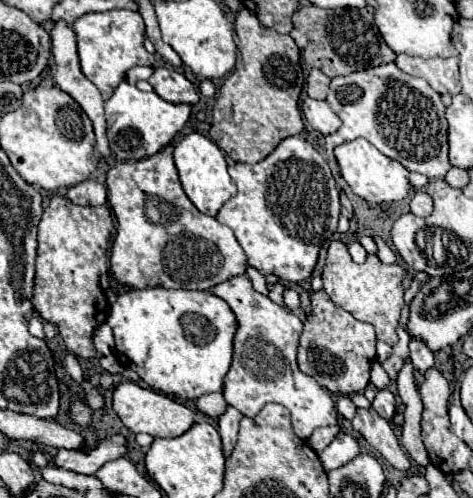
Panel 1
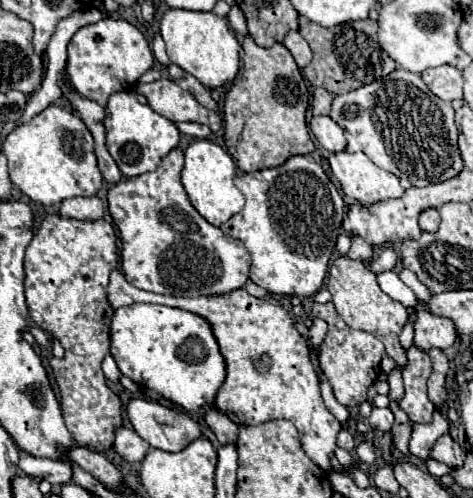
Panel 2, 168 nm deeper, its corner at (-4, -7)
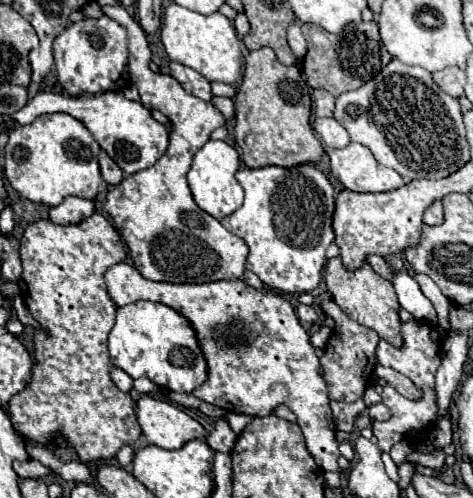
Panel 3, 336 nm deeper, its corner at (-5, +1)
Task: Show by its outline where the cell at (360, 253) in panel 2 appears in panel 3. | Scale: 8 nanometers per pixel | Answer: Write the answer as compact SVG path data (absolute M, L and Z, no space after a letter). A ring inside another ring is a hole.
M378 254L368 256L368 264L370 264L370 266L372 266L380 276L392 280L392 272L390 272L390 268L388 268L388 262L386 262L382 256L378 256Z

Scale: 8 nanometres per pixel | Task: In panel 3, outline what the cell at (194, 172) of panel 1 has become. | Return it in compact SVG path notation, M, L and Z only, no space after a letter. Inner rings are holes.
M208 140L196 154L188 172L188 184L192 190L192 196L196 200L196 204L208 212L210 216L214 216L216 220L222 220L226 216L230 216L232 212L236 212L244 200L244 190L238 184L238 180L234 178L236 170L240 168L240 156L238 152L222 142L222 140Z

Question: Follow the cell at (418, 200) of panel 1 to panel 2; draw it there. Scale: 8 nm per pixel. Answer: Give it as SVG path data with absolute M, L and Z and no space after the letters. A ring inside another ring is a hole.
M437 208L423 210L419 216L419 226L425 232L435 232L439 228L439 210Z

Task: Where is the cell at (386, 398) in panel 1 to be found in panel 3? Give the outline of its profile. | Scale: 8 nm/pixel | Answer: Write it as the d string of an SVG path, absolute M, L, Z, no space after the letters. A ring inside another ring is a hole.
M382 402L370 406L370 408L368 408L368 414L370 414L372 420L388 420L388 418L390 418L390 410L388 410L388 406L382 404Z

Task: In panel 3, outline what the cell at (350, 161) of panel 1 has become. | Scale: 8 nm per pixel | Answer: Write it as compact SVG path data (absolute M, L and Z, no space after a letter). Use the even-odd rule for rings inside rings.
M350 142L342 150L326 150L330 156L330 170L352 192L388 192L404 184L402 176L376 162L372 152L358 144Z

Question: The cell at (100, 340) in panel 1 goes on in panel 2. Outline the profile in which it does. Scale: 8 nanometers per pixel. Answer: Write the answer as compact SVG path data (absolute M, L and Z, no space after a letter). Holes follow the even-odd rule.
M107 356L103 360L103 372L105 372L107 380L111 380L113 384L117 384L119 378L121 378L121 372L119 372L119 368L117 368L117 364L115 364L115 360L111 356Z

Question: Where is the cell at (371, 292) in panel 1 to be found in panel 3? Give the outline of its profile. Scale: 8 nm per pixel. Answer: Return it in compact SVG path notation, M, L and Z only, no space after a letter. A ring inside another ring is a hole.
M340 256L328 260L324 278L326 278L326 286L328 286L328 292L332 294L334 302L352 320L376 330L378 336L384 338L386 342L390 342L392 346L396 346L396 348L402 346L400 318L398 318L400 304L398 304L398 298L396 298L396 292L394 292L394 286L390 280L384 280L380 274L372 272L372 266L368 262L364 262L358 270L348 270L348 268L344 268Z

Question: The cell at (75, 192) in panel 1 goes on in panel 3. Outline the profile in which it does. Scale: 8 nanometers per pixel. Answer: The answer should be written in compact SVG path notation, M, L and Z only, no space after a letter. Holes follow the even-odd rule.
M78 196L64 198L62 204L50 208L50 220L56 224L78 224L80 220L94 214L94 200L84 200Z

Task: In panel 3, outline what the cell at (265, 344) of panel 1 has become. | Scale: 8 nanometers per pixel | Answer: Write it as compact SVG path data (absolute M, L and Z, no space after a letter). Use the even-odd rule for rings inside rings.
M120 262L106 270L104 274L108 294L116 302L116 306L126 306L136 300L152 300L162 302L180 314L184 314L196 330L202 352L208 360L208 380L194 390L194 396L210 402L222 410L240 412L248 416L270 416L278 406L286 406L296 414L296 422L302 428L306 438L306 448L322 470L338 472L336 460L340 458L338 442L336 442L336 426L330 412L330 398L326 390L324 378L318 374L320 362L314 354L314 346L310 344L308 332L302 328L294 308L282 296L270 290L254 290L242 280L218 280L208 284L170 284L170 282L152 282L138 274L138 270Z

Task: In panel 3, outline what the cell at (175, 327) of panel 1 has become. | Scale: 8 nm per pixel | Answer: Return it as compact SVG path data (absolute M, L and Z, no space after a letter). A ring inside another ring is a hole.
M138 300L120 306L116 312L116 324L108 338L108 350L114 366L122 368L132 378L146 376L166 390L192 392L208 378L208 364L204 352L200 352L196 330L188 320L184 320L184 316L180 316L180 312L166 304Z

